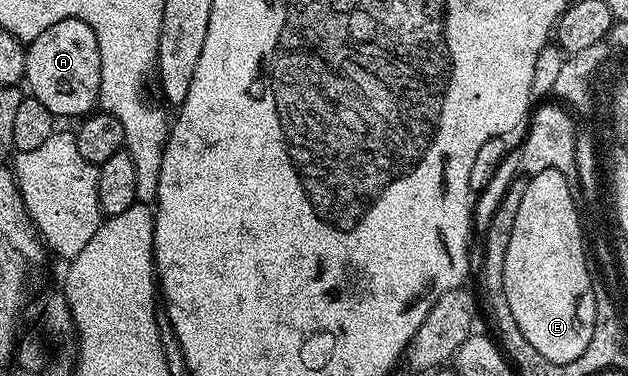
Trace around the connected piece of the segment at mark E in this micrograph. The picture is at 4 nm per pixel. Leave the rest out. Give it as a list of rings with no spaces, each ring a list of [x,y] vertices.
[[[542,177],[530,184],[526,197],[522,200],[522,212],[518,212],[518,224],[512,225],[512,239],[508,242],[508,255],[504,258],[504,295],[520,326],[520,334],[528,338],[530,345],[544,358],[550,360],[570,360],[570,356],[580,358],[588,350],[590,324],[595,324],[594,296],[590,296],[588,269],[582,268],[582,248],[580,246],[580,222],[574,221],[572,198],[568,198],[568,186],[553,177]]]

